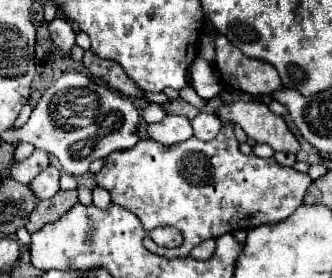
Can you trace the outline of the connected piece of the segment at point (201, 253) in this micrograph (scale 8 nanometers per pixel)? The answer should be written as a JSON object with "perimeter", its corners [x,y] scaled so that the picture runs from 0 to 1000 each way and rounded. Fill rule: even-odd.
{"perimeter":[[[620,863],[620,871],[596,878],[596,885],[572,906],[572,921],[590,928],[590,935],[627,935],[627,928],[645,921],[645,885],[651,885],[645,863]]]}

